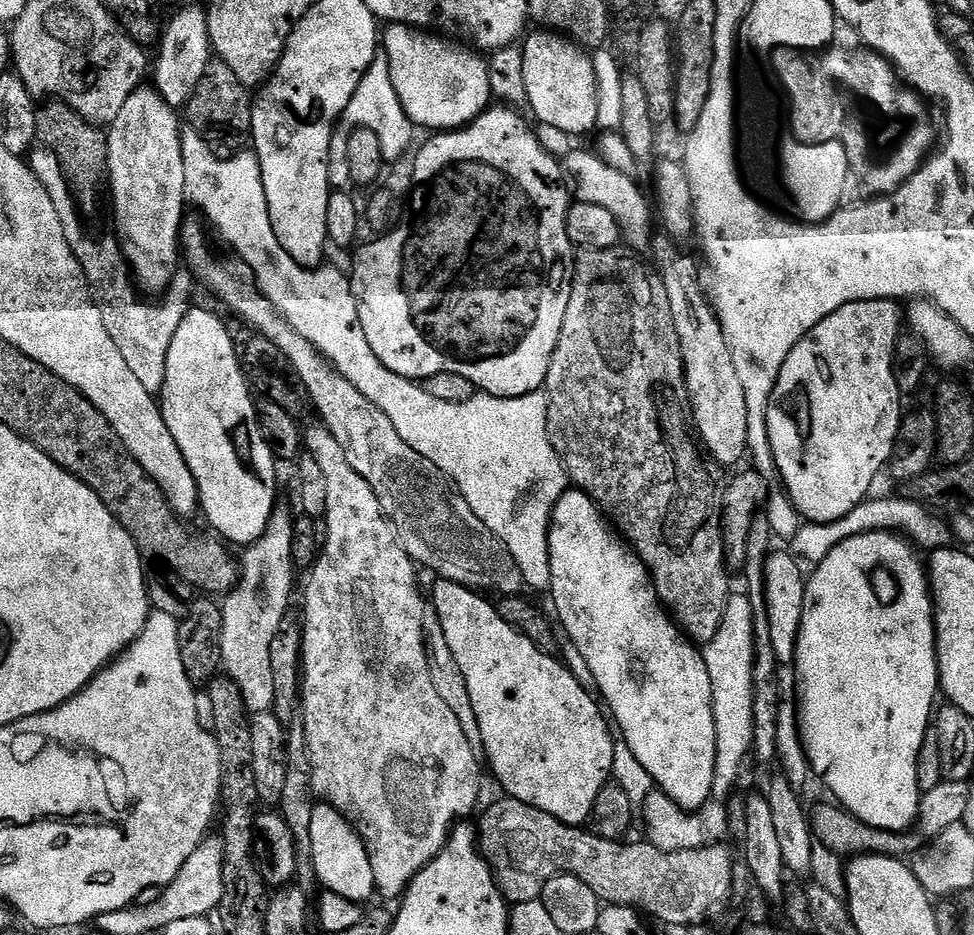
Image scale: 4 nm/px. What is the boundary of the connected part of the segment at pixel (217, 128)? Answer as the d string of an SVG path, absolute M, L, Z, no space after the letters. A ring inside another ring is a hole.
M216 58L208 63L202 78L186 105L188 112L188 124L191 131L201 140L208 141L209 145L221 144L228 150L240 150L249 143L252 134L252 106L253 97L247 96L245 85L226 66L223 60Z

